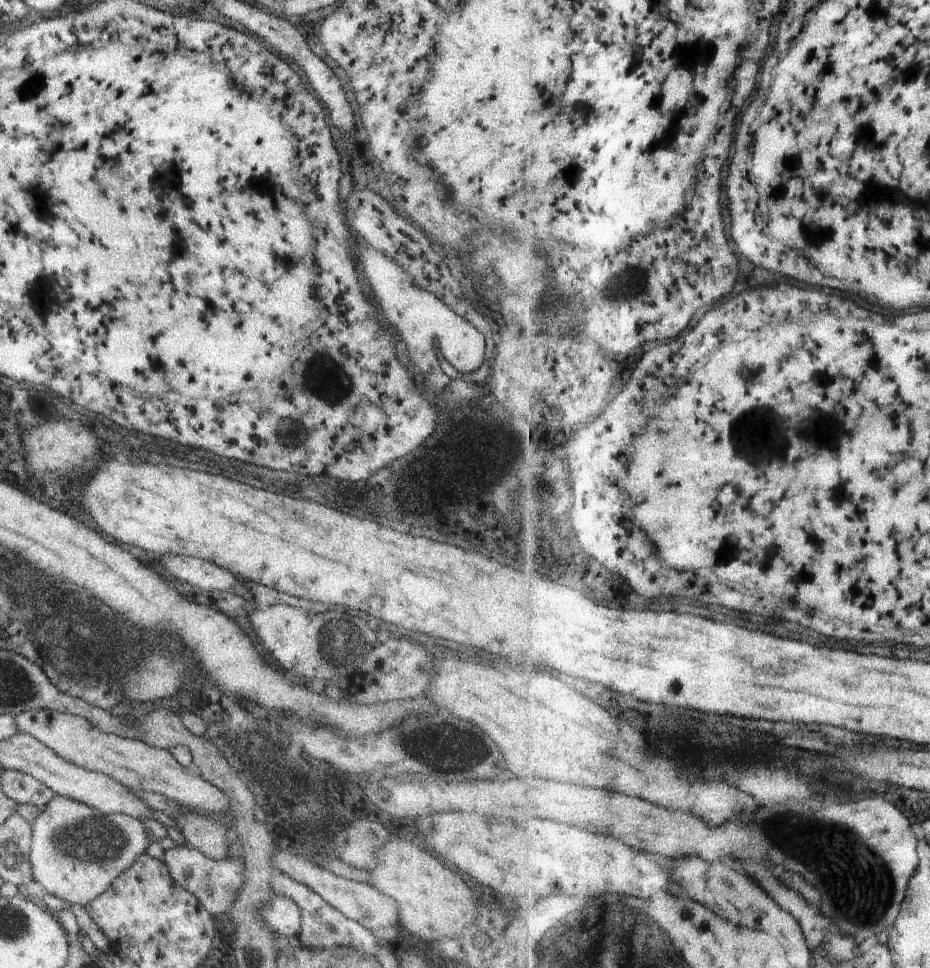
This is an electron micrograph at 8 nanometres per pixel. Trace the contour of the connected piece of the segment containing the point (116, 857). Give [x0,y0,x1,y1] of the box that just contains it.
[29,795,151,907]

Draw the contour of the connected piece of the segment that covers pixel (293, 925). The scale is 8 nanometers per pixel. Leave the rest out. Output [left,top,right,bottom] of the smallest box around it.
[259,894,301,938]

